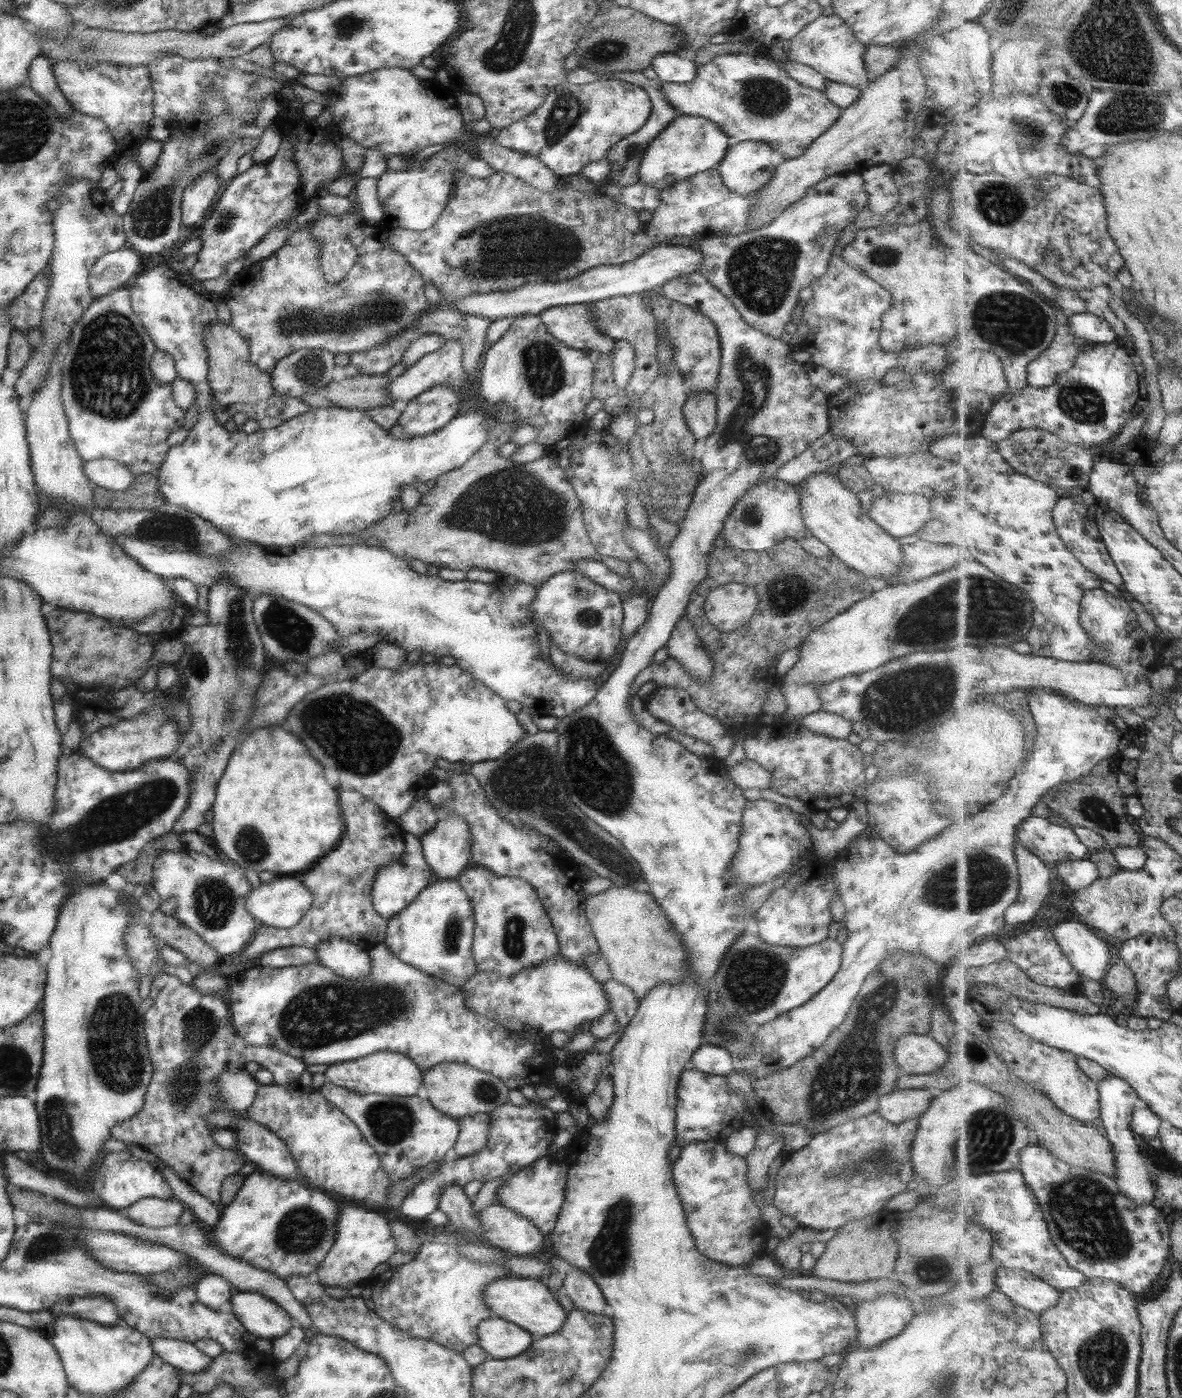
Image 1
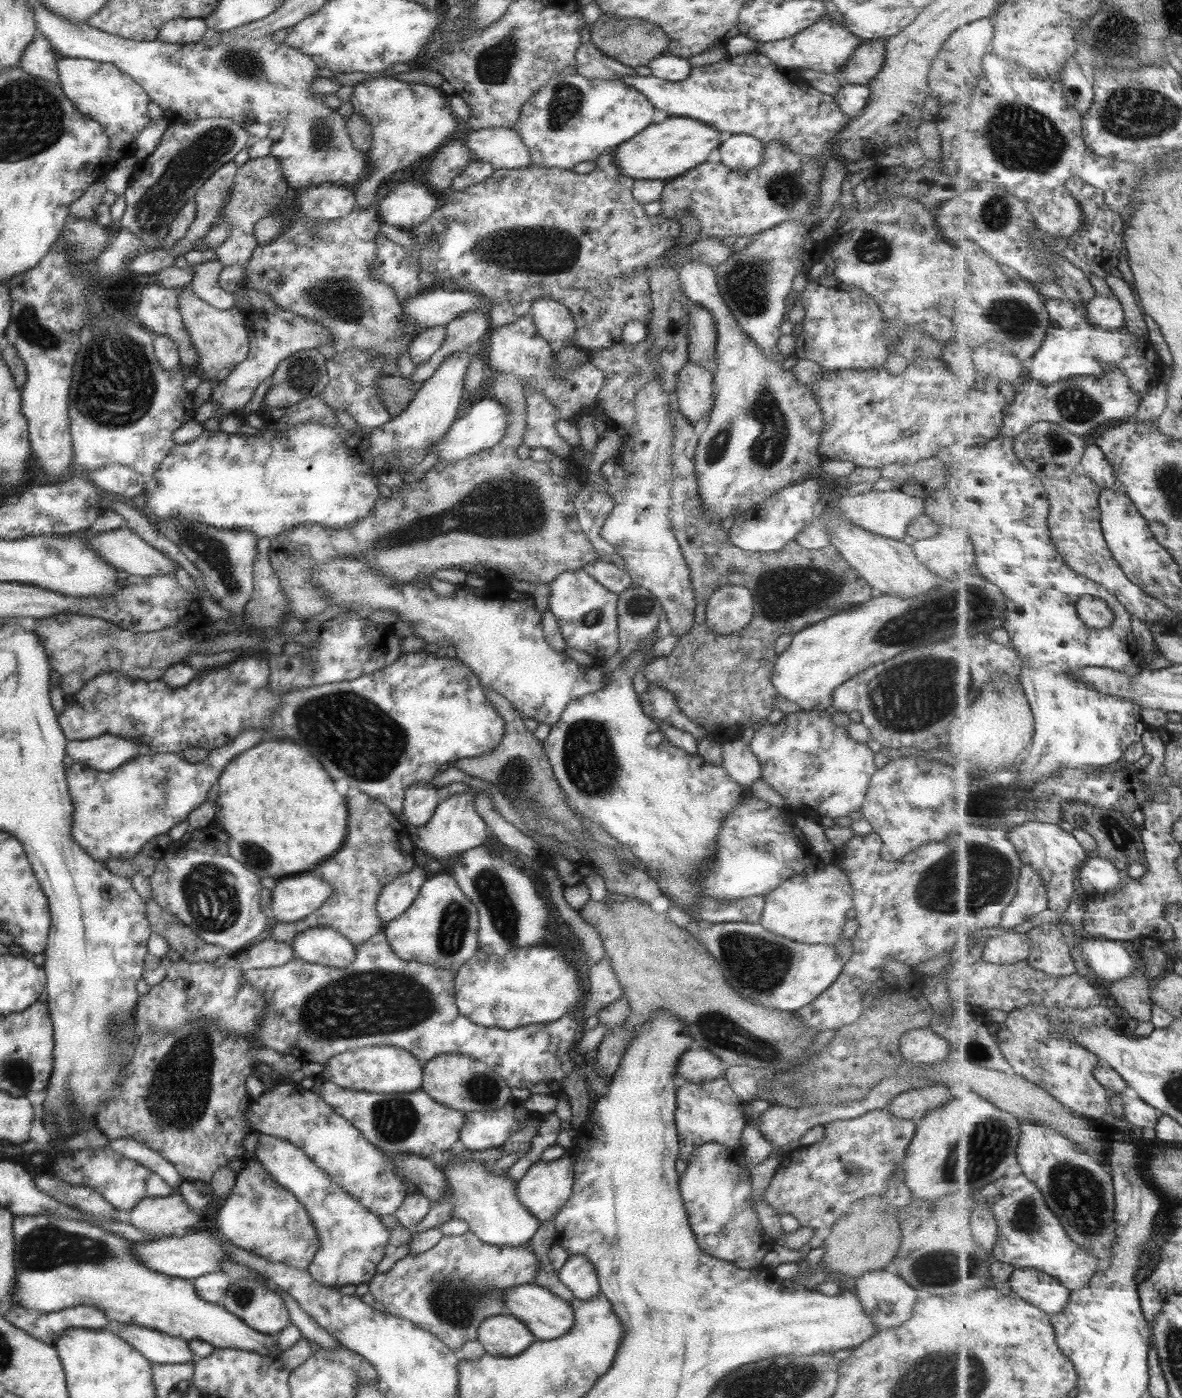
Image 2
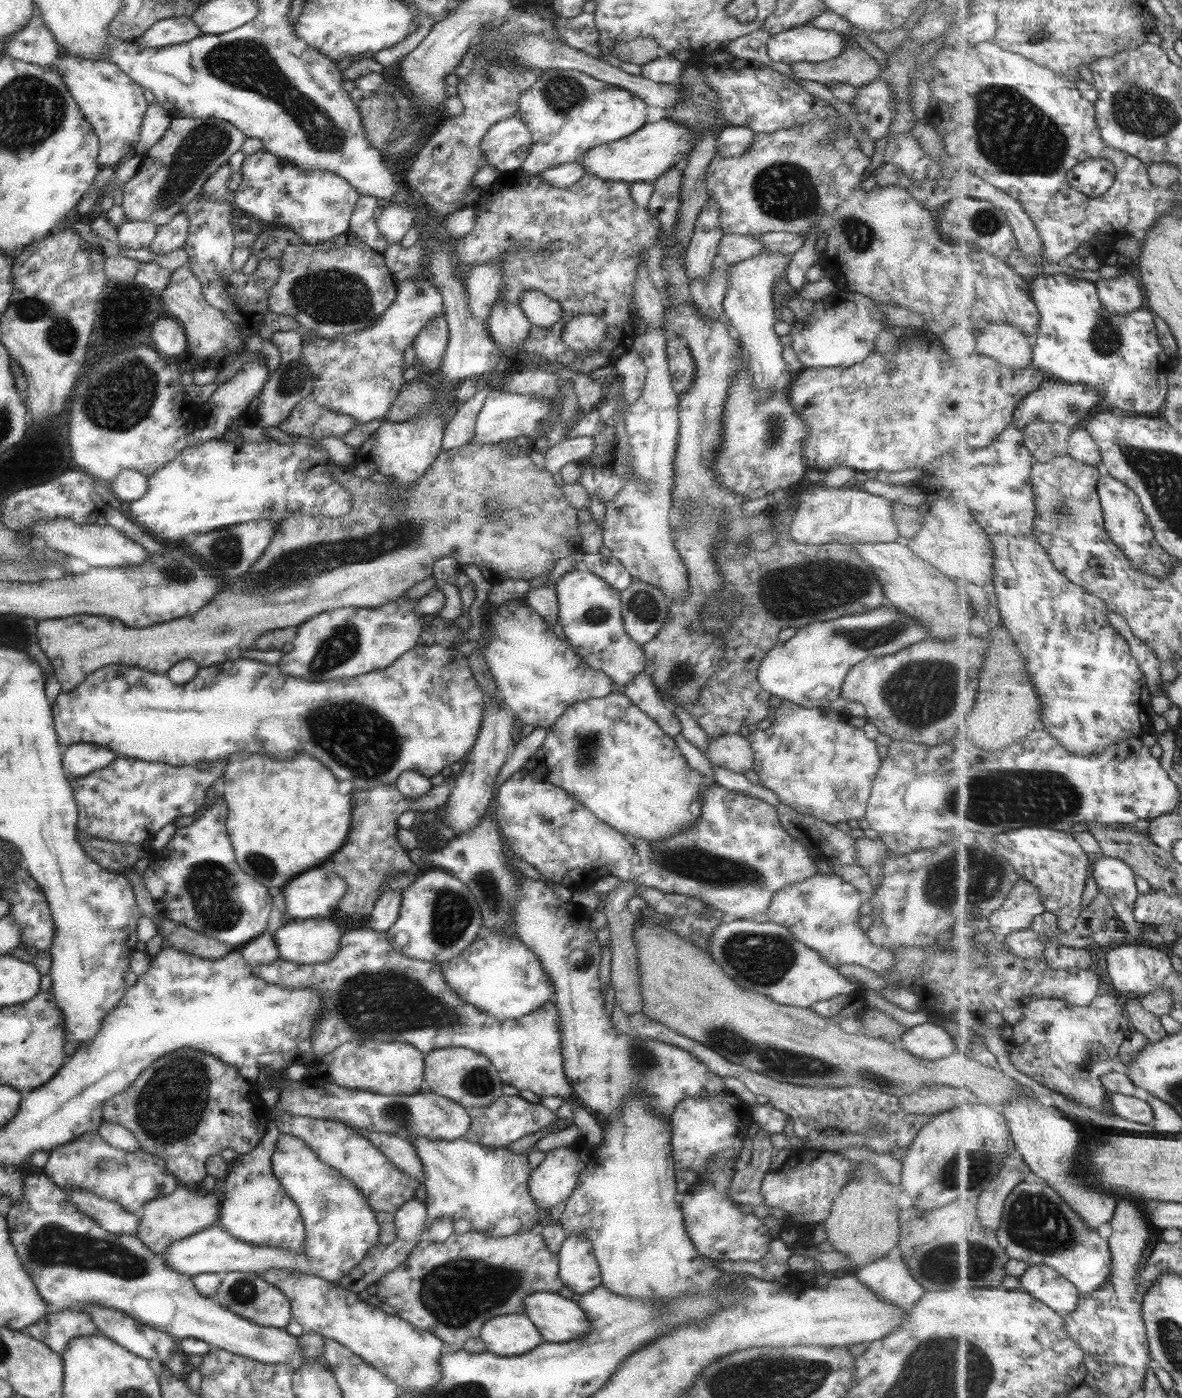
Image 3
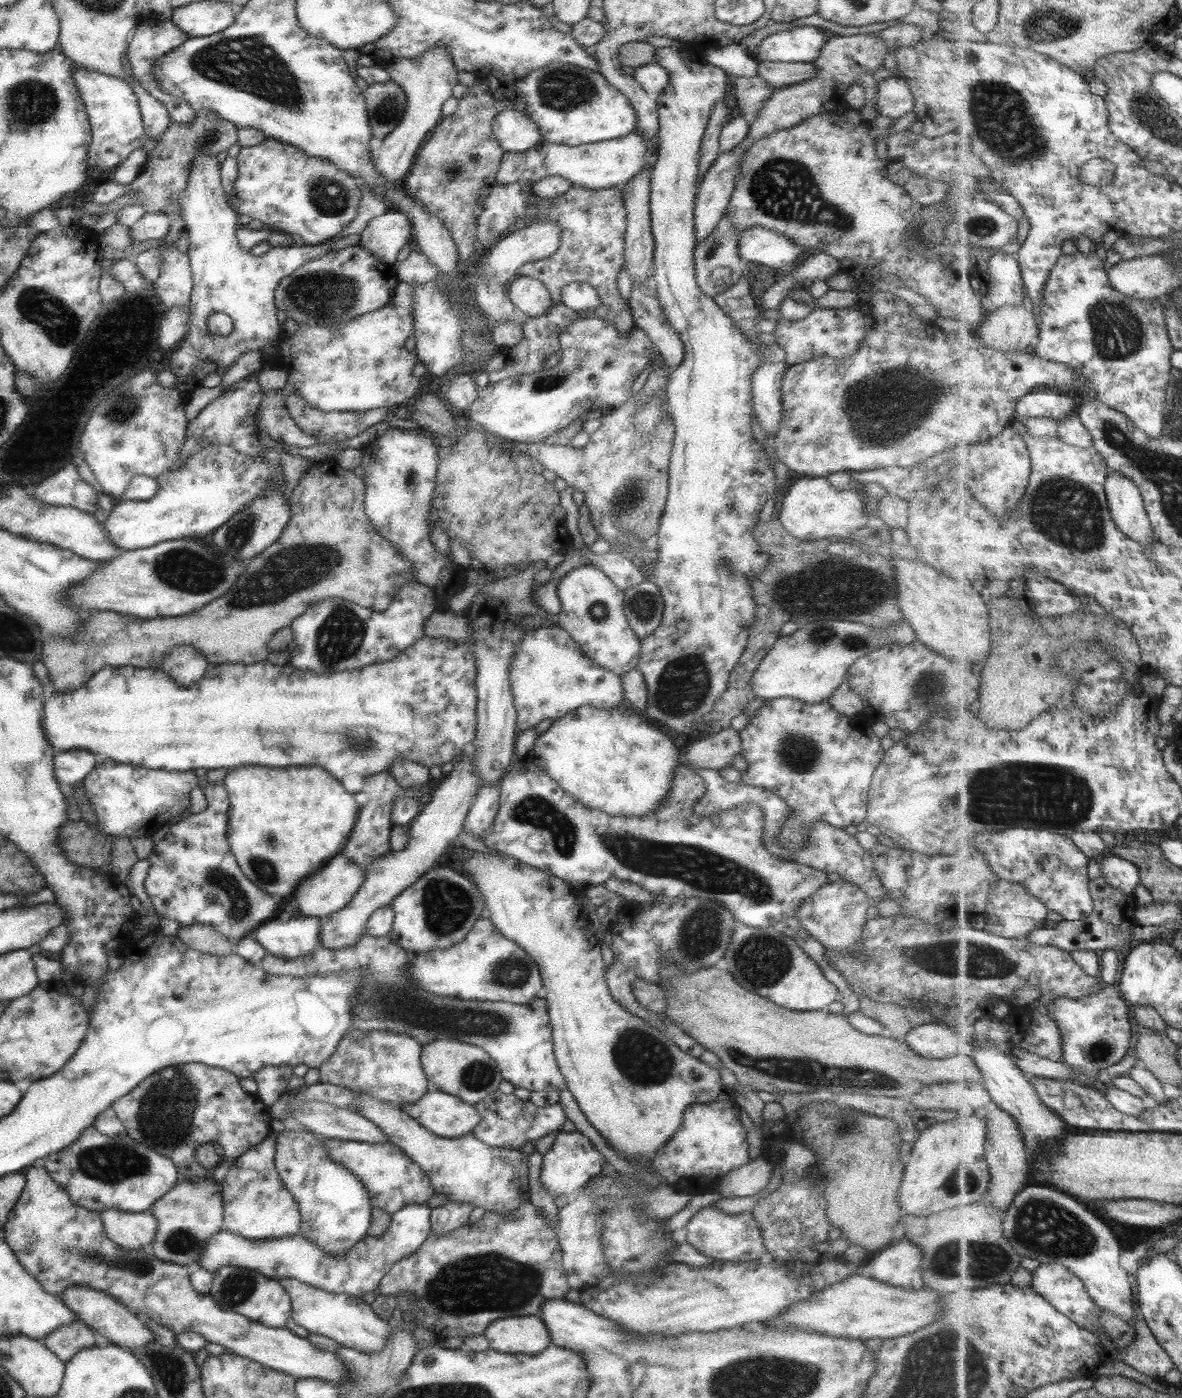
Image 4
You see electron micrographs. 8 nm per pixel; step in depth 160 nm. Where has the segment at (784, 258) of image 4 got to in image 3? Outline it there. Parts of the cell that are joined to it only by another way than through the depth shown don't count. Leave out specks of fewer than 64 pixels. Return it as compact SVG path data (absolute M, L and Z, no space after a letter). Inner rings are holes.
M724 234L718 243L716 256L720 262L729 267L750 256L758 255L759 251L765 247L757 236L751 235Z

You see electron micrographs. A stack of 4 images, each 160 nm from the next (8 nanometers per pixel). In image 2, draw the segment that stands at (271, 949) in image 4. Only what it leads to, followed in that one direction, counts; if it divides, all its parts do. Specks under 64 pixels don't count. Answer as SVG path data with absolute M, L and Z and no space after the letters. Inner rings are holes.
M309 928L289 943L294 956L306 963L329 968L345 968L353 962L355 947L342 934L330 928Z

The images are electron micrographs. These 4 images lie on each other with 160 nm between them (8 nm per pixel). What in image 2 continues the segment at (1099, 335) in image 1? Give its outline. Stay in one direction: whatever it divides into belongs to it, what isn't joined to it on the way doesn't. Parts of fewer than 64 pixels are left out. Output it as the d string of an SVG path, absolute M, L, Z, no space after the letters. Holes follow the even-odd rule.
M1096 294L1096 297L1088 302L1087 316L1091 324L1111 332L1125 324L1123 306L1114 295L1105 297L1105 295Z

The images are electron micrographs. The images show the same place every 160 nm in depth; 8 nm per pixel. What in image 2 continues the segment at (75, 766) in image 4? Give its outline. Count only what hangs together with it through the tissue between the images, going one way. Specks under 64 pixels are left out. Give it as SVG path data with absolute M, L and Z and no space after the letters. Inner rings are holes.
M110 734L80 741L67 741L64 749L71 760L99 772L115 770L130 758L135 758L145 751L144 747L133 739Z

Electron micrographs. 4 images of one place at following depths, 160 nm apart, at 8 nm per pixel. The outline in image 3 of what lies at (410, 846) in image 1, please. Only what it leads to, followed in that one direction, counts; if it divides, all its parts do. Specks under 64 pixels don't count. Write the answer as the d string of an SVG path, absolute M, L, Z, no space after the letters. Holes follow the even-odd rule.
M403 889L383 891L377 897L366 924L367 928L385 932L395 922L399 912L402 892Z

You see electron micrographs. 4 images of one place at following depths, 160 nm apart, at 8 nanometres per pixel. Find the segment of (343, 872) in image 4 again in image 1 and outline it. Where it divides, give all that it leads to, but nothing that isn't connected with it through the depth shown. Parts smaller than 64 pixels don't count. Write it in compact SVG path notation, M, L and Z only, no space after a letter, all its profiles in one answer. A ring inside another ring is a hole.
M275 878L249 889L244 909L259 925L286 929L293 926L307 912L311 893L299 878Z

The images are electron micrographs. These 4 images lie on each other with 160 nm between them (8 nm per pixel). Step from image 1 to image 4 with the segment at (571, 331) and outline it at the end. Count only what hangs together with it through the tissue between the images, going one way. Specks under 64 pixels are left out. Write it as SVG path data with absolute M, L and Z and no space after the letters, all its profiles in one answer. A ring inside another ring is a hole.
M515 276L505 289L509 302L529 318L545 316L551 306L550 294L533 276Z

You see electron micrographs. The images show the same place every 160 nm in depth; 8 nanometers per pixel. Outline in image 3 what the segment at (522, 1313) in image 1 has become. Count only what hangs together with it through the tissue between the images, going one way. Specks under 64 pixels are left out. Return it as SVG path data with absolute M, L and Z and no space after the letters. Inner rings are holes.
M533 1292L522 1298L522 1305L545 1343L567 1342L589 1330L589 1321L579 1306L557 1293Z

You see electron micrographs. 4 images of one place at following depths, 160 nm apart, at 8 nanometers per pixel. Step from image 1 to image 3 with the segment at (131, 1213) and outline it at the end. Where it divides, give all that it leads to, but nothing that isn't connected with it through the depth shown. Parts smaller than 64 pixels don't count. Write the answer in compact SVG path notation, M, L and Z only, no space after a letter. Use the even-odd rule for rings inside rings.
M177 1186L176 1190L170 1194L151 1199L141 1206L137 1212L138 1225L134 1236L147 1247L147 1250L162 1256L162 1252L171 1242L217 1224L217 1210L219 1209L220 1201L213 1195L213 1192Z

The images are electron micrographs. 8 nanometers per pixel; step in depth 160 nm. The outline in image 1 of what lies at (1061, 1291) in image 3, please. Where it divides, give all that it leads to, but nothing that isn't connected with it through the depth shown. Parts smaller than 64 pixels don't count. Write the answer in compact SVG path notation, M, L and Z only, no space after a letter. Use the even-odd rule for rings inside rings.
M997 1268L996 1283L1015 1304L1040 1315L1059 1302L1061 1294L1051 1283L1028 1270Z

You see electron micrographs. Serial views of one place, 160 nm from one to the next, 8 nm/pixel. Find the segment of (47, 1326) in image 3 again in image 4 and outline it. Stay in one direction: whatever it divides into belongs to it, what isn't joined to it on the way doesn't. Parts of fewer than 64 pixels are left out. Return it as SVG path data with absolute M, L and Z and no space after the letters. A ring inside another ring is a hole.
M80 1321L51 1330L42 1338L41 1342L61 1362L67 1362L67 1359L79 1350L95 1346L93 1332Z

